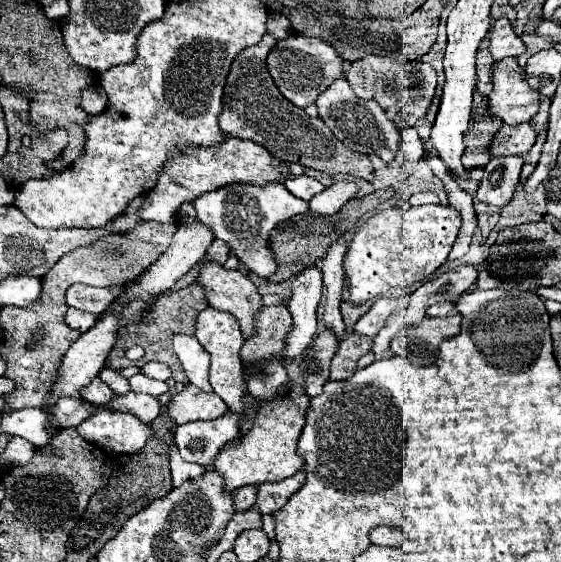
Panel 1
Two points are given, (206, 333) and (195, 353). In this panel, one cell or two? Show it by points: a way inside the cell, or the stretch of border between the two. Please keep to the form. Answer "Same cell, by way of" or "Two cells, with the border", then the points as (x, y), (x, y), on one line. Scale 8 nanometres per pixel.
Two cells, with the border (195, 335), (200, 345), (211, 355), (209, 380), (212, 391)

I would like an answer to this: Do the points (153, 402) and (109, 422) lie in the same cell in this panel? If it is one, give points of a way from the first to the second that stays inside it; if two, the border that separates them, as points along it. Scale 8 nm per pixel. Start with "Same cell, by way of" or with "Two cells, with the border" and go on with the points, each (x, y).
Two cells, with the border (107, 408), (113, 412), (121, 411), (124, 413), (131, 413), (132, 415), (138, 417), (138, 419), (141, 419), (144, 423), (152, 424)

